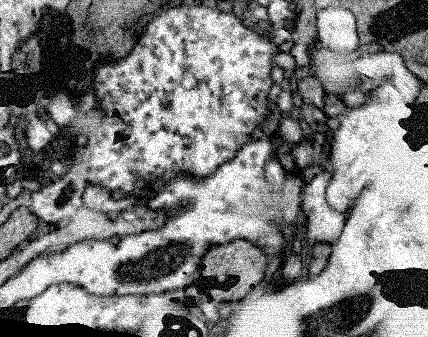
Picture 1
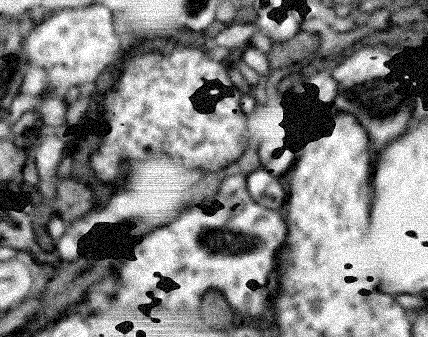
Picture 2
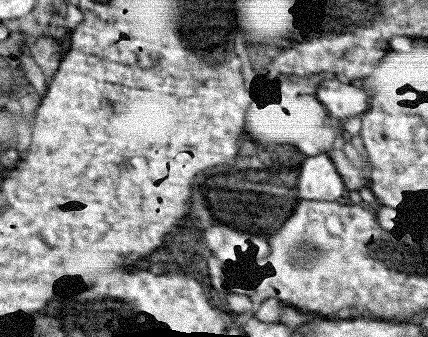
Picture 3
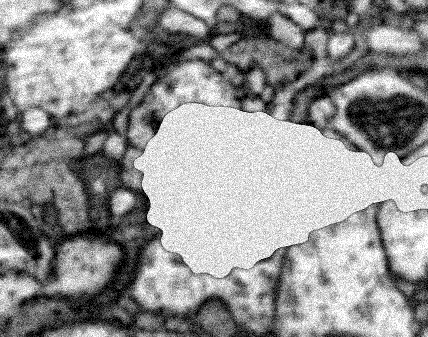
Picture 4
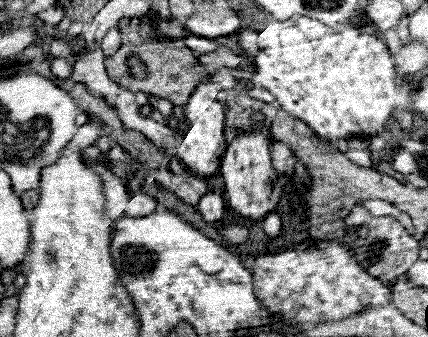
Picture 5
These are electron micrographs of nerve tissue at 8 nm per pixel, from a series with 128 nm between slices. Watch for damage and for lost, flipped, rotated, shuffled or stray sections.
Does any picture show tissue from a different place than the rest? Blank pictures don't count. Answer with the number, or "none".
3

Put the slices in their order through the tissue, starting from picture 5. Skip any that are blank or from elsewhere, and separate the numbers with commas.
5, 4, 2, 1

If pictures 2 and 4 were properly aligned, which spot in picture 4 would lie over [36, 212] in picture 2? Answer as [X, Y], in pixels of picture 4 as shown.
[38, 210]

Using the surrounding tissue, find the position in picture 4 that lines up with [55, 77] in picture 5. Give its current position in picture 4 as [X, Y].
[358, 82]

